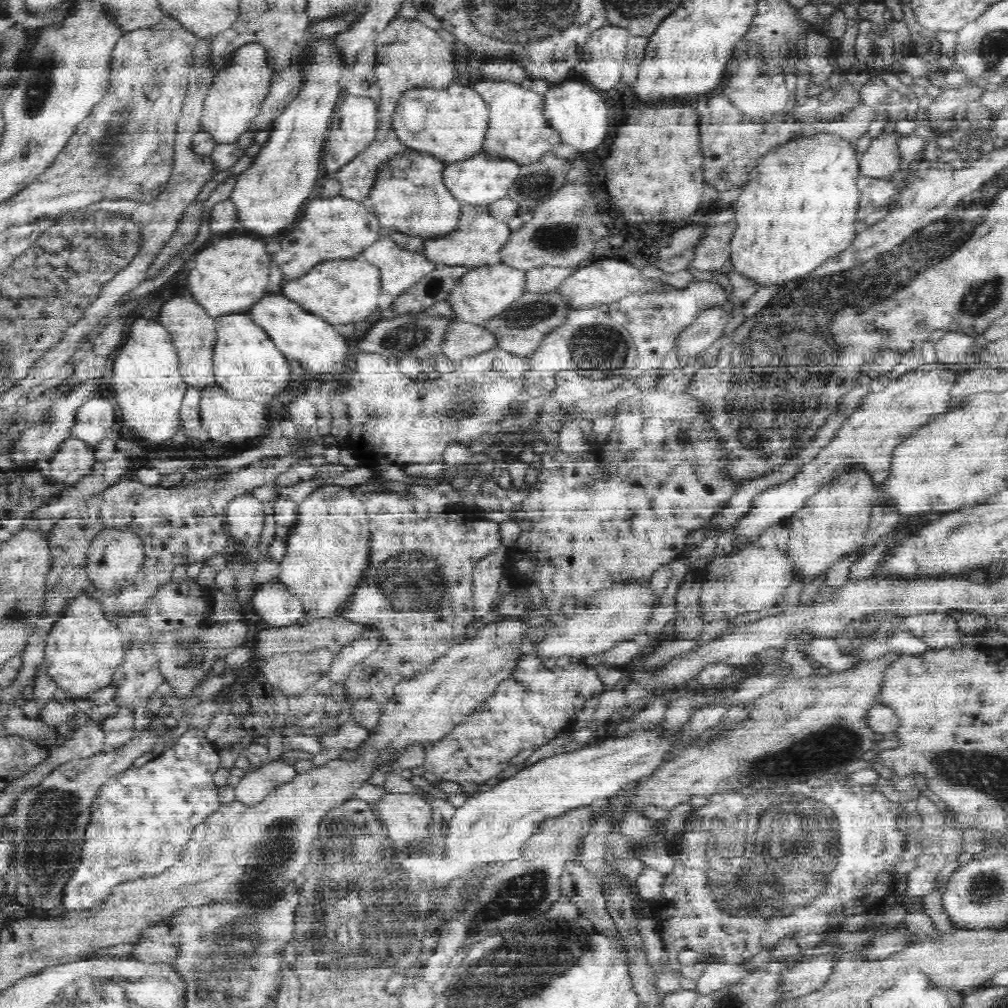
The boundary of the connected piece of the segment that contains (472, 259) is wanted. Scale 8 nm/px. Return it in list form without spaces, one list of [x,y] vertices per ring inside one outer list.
[[[465,205],[460,228],[454,234],[446,237],[425,239],[425,248],[422,253],[436,264],[446,266],[472,267],[487,265],[489,256],[500,252],[510,240],[513,230],[507,221],[500,222],[486,209],[478,206]]]

